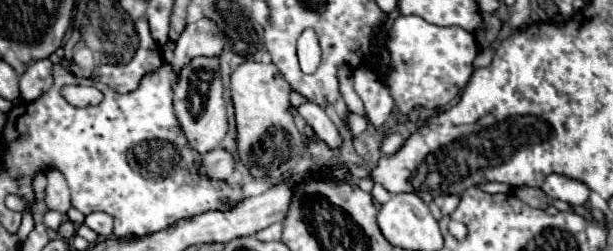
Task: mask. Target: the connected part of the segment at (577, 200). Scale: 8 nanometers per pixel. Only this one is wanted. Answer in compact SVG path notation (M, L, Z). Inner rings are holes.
M549 175L545 179L545 183L541 185L541 191L549 197L549 199L561 199L561 201L567 201L571 207L583 207L589 199L589 187L575 181L575 179L569 179L565 175Z

